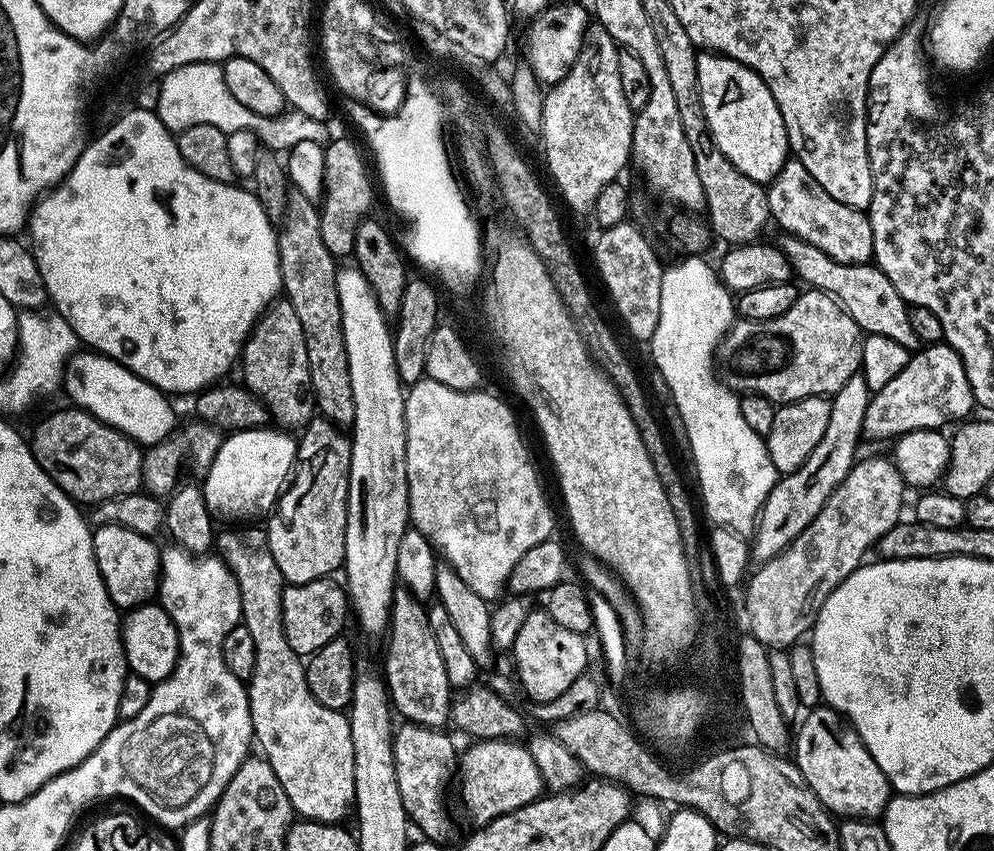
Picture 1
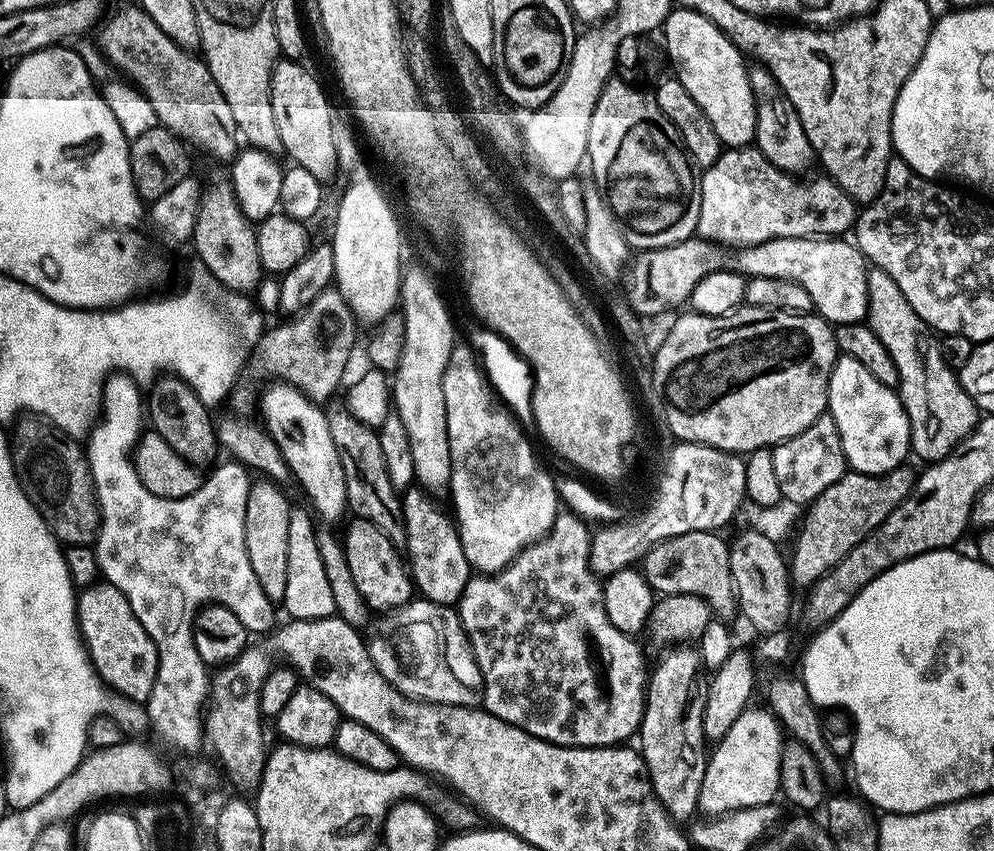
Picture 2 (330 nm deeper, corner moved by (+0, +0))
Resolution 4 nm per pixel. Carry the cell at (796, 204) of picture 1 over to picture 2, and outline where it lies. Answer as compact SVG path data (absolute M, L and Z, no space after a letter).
M763 66L749 67L748 77L752 92L756 95L756 138L755 147L780 172L798 174L814 164L814 153L810 146L810 138L806 138L806 130L794 110L794 106L784 97L778 82Z

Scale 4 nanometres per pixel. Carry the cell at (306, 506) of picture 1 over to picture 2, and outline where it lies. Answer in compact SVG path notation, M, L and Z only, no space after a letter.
M293 507L290 514L290 551L287 553L290 558L286 561L286 594L282 607L289 612L292 620L327 620L336 610L334 594L330 590L330 578L326 576L326 566L322 564L320 546L316 541L318 528L312 525L313 513L304 508Z

